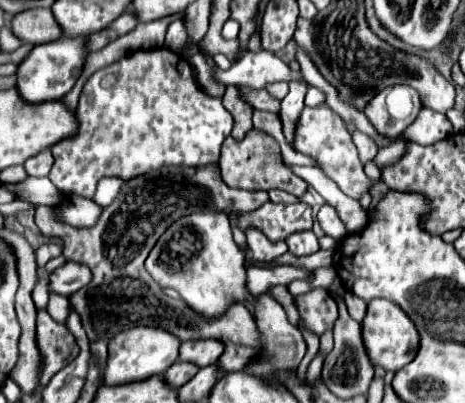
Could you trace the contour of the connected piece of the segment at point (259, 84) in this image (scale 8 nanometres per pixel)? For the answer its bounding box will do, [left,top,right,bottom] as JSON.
[217,52,305,90]

